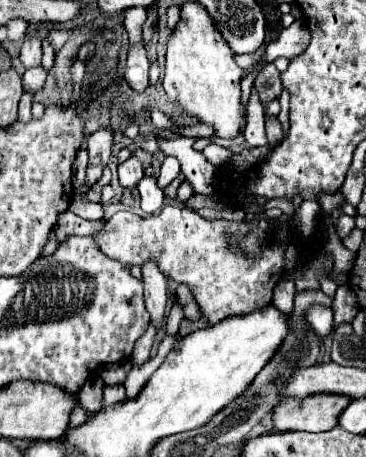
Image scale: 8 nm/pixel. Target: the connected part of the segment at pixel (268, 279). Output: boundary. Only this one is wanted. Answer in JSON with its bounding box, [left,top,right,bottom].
[93,206,285,324]

